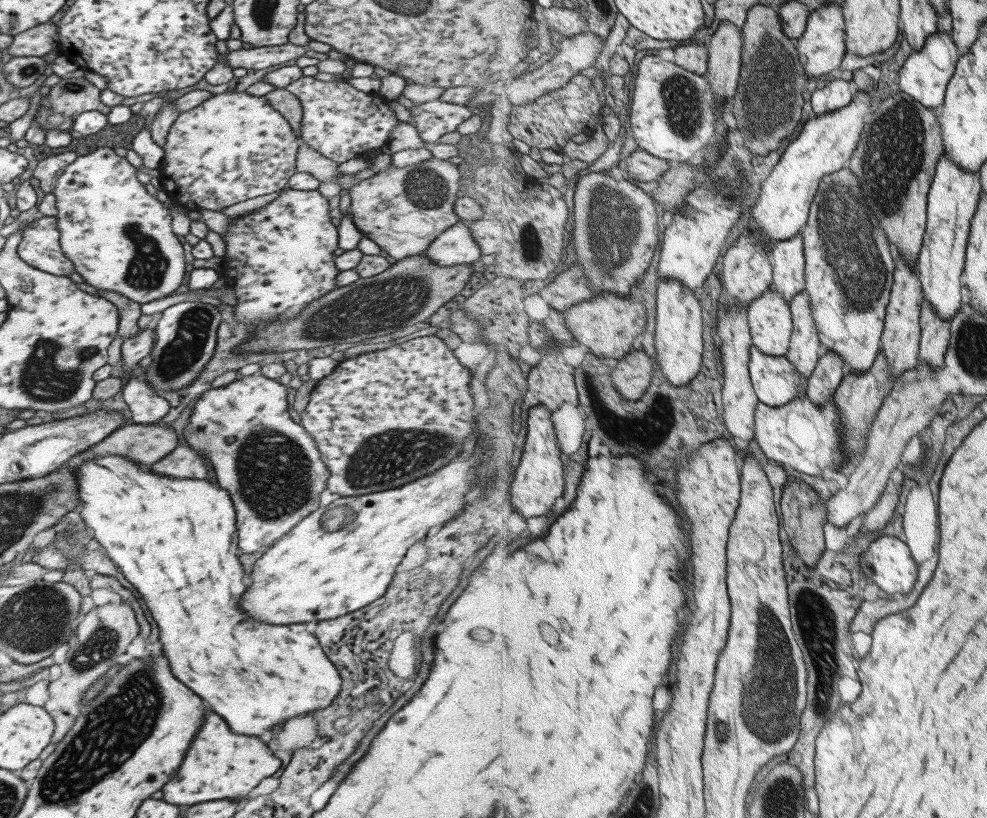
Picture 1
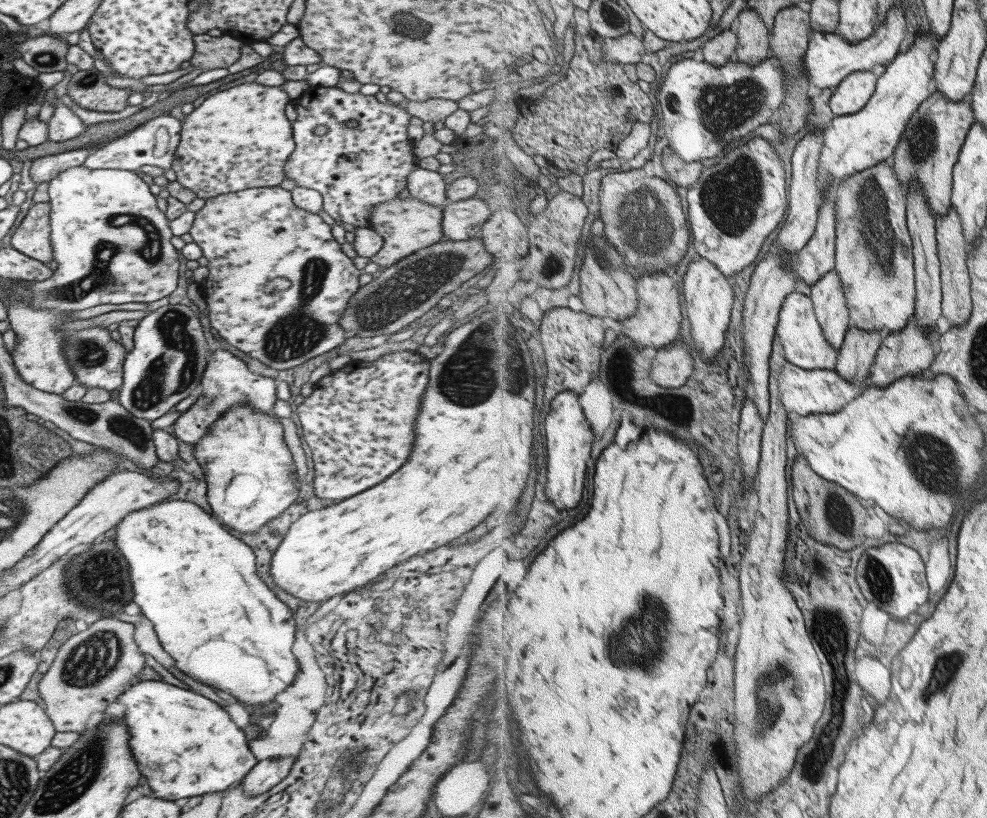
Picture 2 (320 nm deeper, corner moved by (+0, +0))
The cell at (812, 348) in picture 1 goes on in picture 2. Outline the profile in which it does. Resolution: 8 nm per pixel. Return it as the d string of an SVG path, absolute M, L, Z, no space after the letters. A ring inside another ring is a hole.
M837 269L827 273L811 286L809 298L816 304L816 315L824 328L826 339L839 351L852 327L844 282Z

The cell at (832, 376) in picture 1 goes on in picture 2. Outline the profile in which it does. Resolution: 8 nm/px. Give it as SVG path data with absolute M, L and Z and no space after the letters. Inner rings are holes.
M851 327L844 345L839 350L840 358L835 371L849 382L862 385L871 375L872 366L887 335L887 331L868 331Z

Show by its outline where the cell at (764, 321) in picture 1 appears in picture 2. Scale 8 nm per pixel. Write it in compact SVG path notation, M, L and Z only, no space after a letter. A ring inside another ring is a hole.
M793 293L781 309L777 337L782 340L788 362L805 370L836 370L840 352L826 339L824 328L816 315L816 304L805 294Z

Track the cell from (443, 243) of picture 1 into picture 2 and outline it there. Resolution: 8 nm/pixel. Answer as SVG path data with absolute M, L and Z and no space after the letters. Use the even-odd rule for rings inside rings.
M474 196L465 200L447 202L442 207L441 227L443 238L462 241L473 238L481 231L481 226L489 219L493 207L477 200Z

